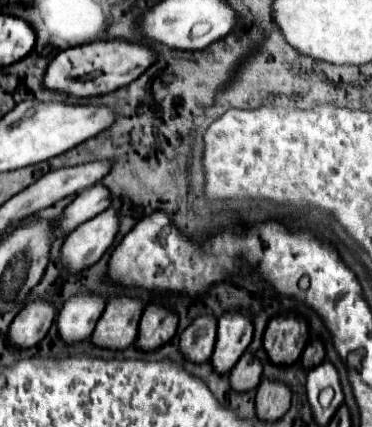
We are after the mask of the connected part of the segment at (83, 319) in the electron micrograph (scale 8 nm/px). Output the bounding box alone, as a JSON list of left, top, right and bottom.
[57,294,105,346]

